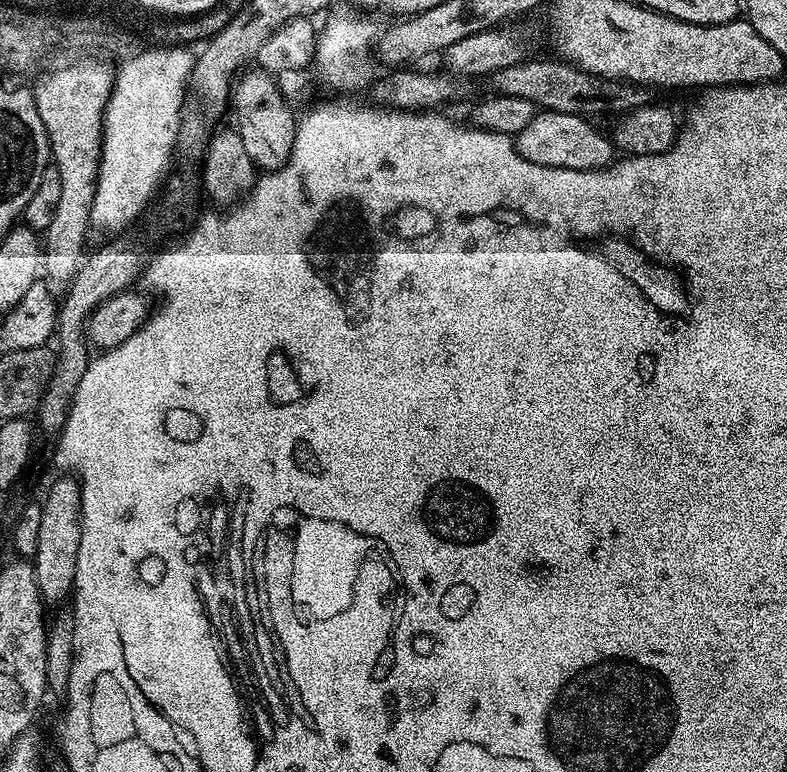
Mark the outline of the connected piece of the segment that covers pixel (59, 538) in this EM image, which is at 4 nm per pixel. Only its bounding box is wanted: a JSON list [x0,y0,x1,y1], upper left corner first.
[31,478,82,605]

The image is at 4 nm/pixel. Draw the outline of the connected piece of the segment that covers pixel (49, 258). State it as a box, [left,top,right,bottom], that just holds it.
[34,58,114,285]

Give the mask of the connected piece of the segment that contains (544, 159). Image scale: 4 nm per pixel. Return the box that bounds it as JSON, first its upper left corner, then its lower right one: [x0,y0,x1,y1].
[514,110,614,172]

